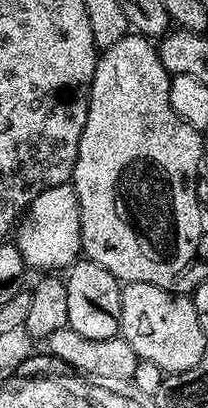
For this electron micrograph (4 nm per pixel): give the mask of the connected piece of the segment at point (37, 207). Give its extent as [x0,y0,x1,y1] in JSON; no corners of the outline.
[16,183,82,273]

